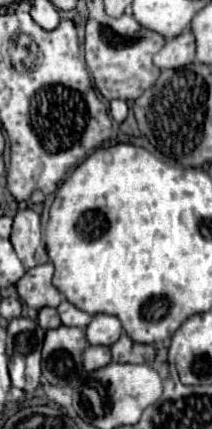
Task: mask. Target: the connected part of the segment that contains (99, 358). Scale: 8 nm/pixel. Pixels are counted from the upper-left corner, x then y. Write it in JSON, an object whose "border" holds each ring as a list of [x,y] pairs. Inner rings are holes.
{"border":[[[89,346],[83,354],[83,366],[87,372],[99,370],[101,366],[107,366],[111,362],[111,354],[107,346]]]}

